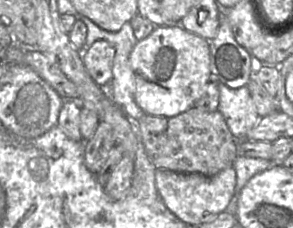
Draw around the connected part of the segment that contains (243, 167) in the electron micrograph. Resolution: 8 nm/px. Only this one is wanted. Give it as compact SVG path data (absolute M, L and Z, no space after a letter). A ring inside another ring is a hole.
M236 155L232 164L234 164L237 171L237 184L235 193L228 204L227 210L237 212L238 202L241 199L247 183L256 175L268 170L277 163L277 158L263 159L246 155Z

